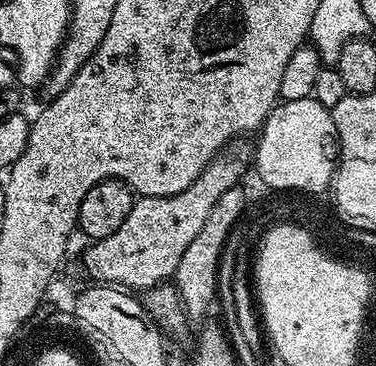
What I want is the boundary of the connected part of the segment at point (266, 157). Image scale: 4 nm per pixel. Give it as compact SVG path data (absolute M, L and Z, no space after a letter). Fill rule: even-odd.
M311 96L286 100L277 103L272 113L264 120L264 127L259 129L260 141L254 144L254 172L260 175L260 180L270 190L308 194L306 192L327 193L332 187L334 171L334 141L336 127L332 121L330 109L322 106L322 102L313 100Z

